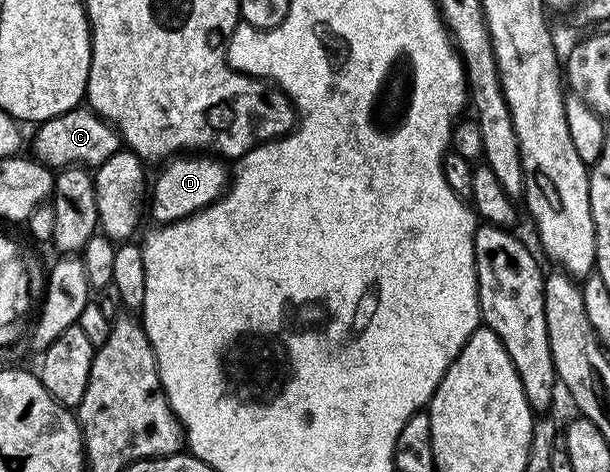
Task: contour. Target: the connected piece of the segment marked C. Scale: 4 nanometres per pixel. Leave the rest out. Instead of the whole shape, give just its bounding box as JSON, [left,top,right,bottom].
[30,108,121,168]

